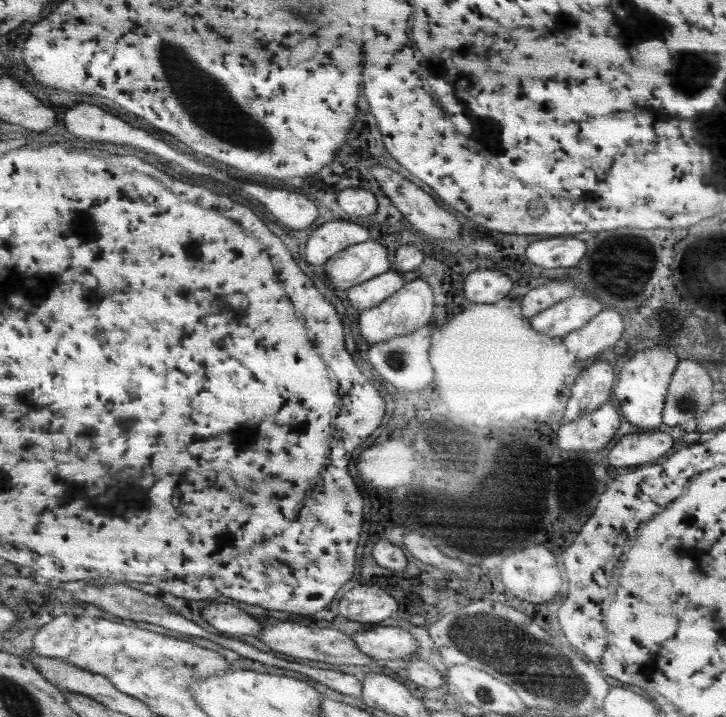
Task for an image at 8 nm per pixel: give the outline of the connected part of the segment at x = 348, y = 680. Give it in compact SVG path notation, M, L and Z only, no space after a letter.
M275 656L275 666L303 672L303 674L307 674L307 676L323 682L325 686L329 686L329 688L333 688L333 690L337 690L337 692L341 694L362 698L363 683L357 676L353 676L353 674L343 674L343 672L335 672L335 670L311 668L311 666L303 666L303 664L297 664L297 662L289 662L289 660L277 658L277 656Z

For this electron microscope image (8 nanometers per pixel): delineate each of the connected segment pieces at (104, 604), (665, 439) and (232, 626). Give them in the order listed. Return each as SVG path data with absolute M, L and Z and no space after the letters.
M117 584L117 586L87 586L83 592L77 592L79 600L83 602L89 602L89 604L95 604L115 616L121 616L121 618L131 618L131 620L137 620L137 622L151 622L151 624L157 624L157 626L163 626L163 628L169 628L169 630L177 630L181 634L189 634L189 636L199 636L199 638L207 638L207 640L213 640L225 648L231 648L231 638L225 638L225 636L219 636L219 634L211 634L207 632L205 628L201 628L199 624L187 620L185 616L177 614L169 604L165 604L161 598L157 596L149 596L141 590L135 590L135 588L129 588L129 586L123 586L123 584Z
M650 430L639 431L639 434L623 434L611 448L607 462L617 468L647 464L663 456L669 448L671 436L665 432Z
M209 604L203 616L211 626L229 634L253 634L259 638L265 627L265 624L259 624L251 614L233 604Z

